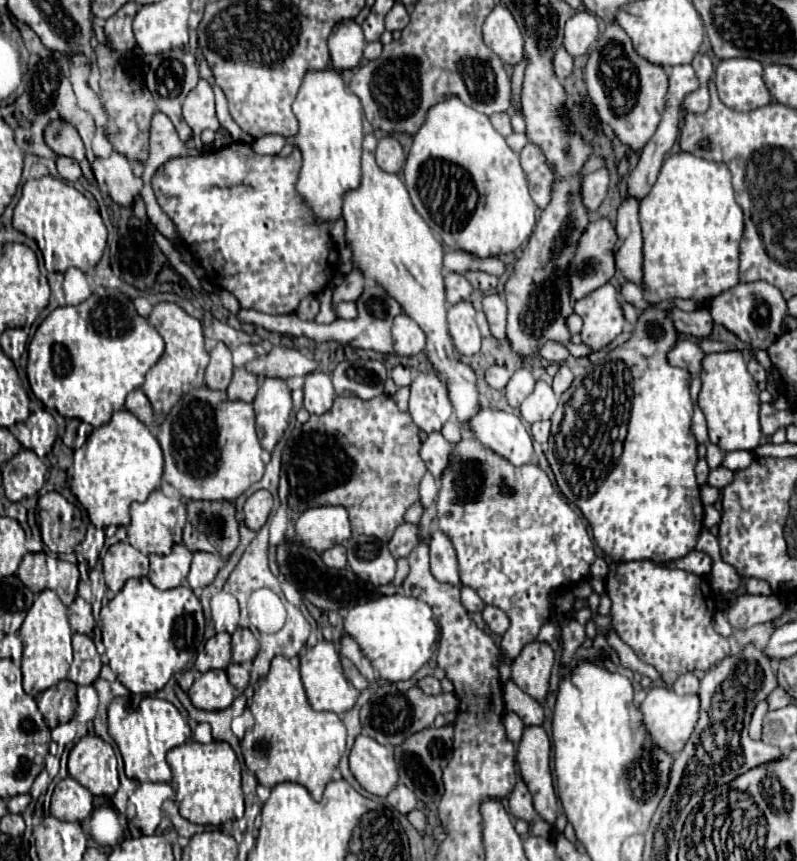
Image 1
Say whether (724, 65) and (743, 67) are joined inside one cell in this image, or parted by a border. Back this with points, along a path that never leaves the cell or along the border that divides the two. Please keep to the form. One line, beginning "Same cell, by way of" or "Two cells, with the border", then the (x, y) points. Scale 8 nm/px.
Same cell, by way of (733, 66)

